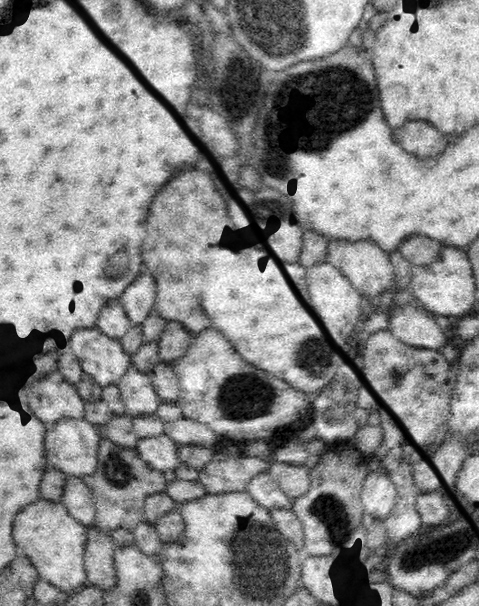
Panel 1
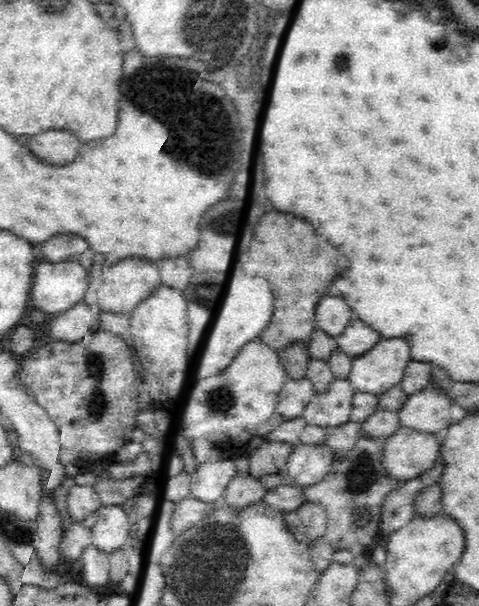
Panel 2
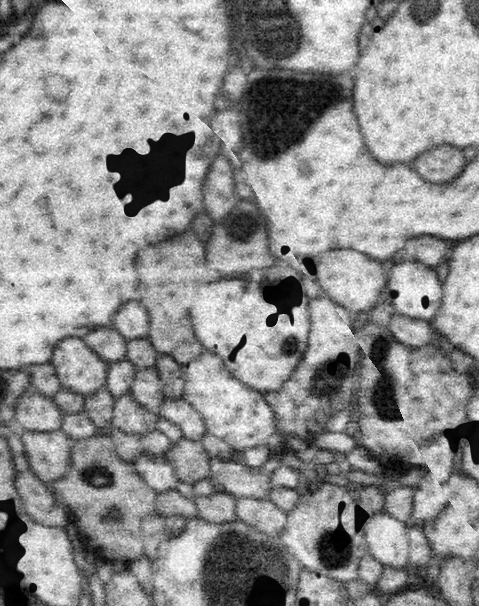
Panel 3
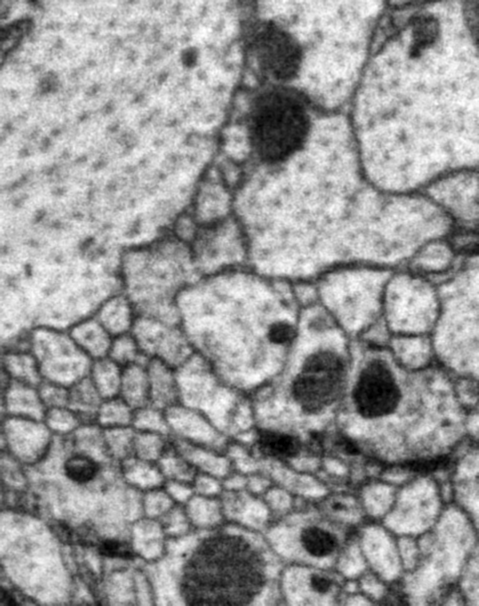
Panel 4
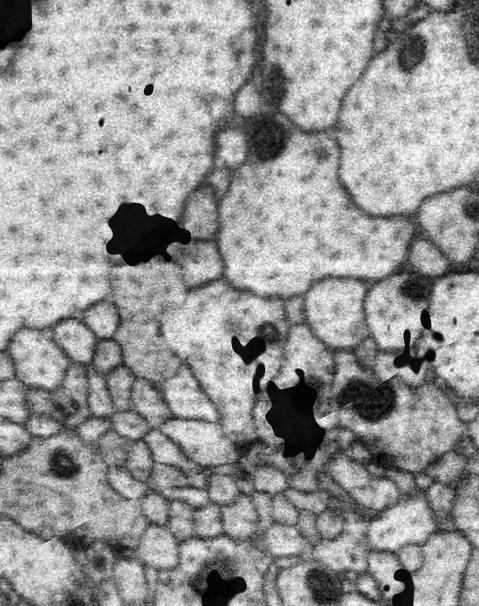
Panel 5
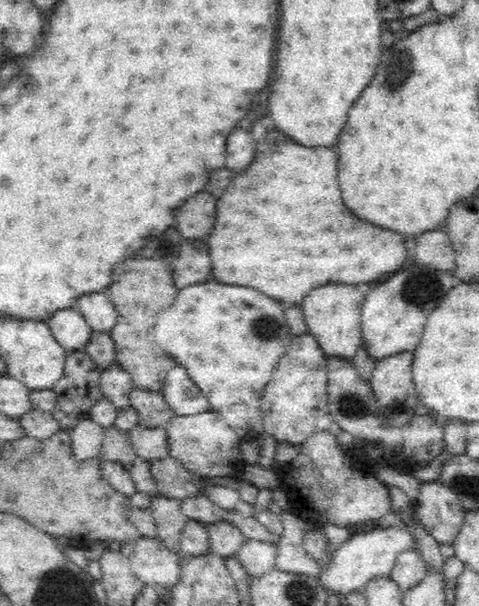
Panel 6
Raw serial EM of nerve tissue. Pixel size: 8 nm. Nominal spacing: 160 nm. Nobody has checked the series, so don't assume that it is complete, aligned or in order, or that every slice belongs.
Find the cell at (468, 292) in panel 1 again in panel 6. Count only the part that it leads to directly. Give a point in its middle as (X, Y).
(394, 315)

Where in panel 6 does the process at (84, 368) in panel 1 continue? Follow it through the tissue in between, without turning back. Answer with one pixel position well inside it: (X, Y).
(29, 355)

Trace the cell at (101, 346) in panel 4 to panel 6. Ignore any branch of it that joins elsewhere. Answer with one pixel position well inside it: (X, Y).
(68, 328)

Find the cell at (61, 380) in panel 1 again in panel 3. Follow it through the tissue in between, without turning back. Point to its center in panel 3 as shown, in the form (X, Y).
(38, 412)

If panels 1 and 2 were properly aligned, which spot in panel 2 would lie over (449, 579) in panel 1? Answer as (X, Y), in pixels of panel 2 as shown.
(44, 601)

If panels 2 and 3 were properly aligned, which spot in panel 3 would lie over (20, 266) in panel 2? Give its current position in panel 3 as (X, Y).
(466, 265)

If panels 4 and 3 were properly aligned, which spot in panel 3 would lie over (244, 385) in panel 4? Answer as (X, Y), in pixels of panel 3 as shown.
(250, 392)

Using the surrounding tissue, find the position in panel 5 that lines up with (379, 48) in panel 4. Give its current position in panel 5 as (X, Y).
(373, 52)

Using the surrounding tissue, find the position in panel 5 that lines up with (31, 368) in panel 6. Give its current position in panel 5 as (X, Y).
(22, 368)

